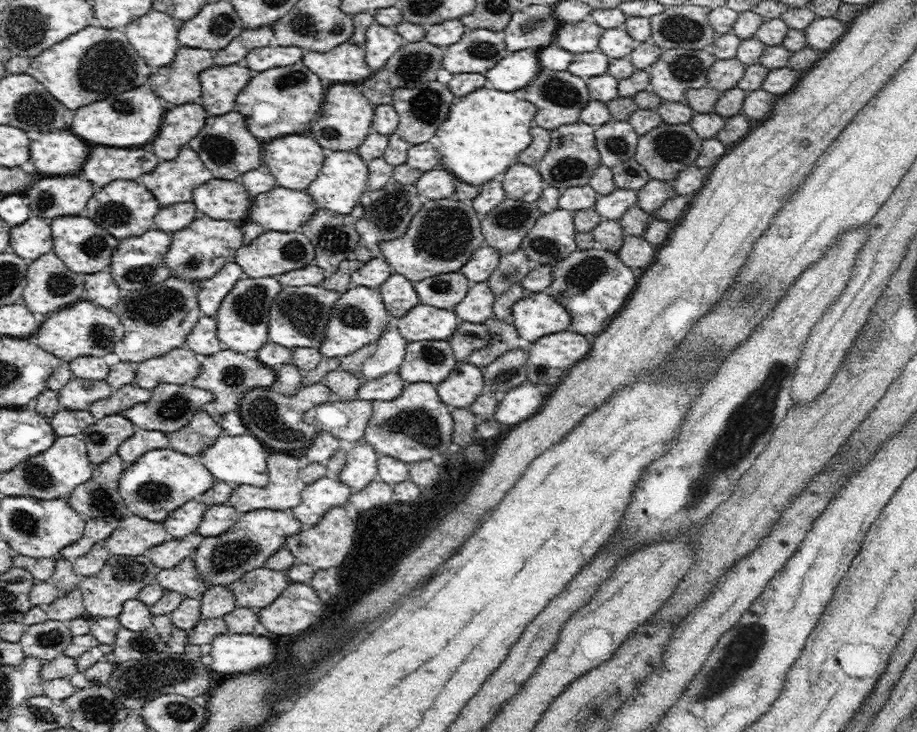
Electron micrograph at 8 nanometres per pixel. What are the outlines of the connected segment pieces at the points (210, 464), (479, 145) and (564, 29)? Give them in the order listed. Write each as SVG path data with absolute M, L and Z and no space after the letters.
M246 432L241 435L220 434L216 442L200 454L200 458L216 482L227 483L233 489L239 485L262 488L268 485L267 462L271 454L272 450L261 440L254 438L252 433Z
M486 85L456 101L436 135L441 140L438 151L444 168L454 172L458 181L482 186L517 162L518 154L531 144L530 128L536 106L522 98L522 90L504 92Z
M589 15L575 23L561 23L556 32L555 44L572 54L594 51L599 47L603 30Z

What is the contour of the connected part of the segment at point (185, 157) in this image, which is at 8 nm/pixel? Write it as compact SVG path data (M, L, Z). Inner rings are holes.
M189 144L180 149L174 160L158 162L157 166L138 180L144 182L160 207L192 201L193 190L213 177Z

